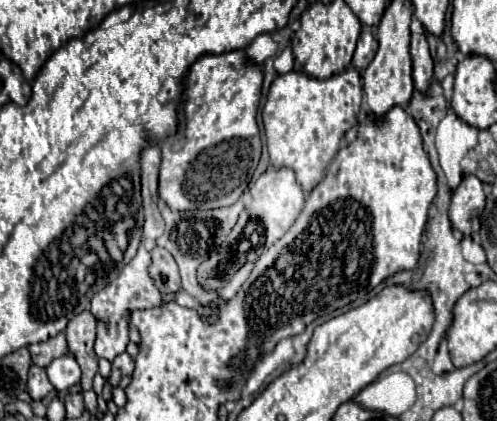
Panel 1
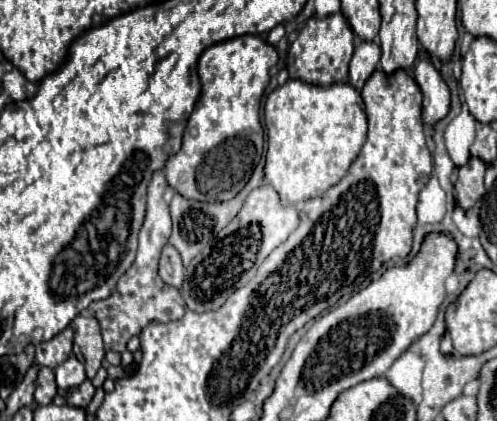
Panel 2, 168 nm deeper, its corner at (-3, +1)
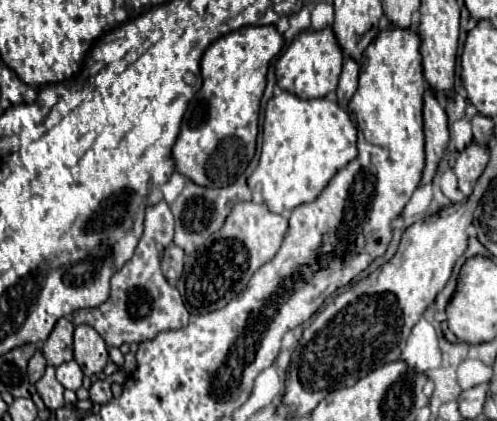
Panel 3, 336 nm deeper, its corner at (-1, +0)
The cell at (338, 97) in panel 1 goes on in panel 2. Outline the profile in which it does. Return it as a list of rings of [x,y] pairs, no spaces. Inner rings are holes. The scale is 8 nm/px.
[[[287,80],[267,96],[264,123],[269,132],[265,182],[279,192],[283,204],[305,202],[337,184],[357,158],[367,136],[361,94],[349,82],[317,86]]]

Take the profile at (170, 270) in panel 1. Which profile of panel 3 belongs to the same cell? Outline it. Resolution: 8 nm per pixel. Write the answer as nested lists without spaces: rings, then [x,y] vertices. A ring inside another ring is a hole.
[[[171,245],[165,249],[161,267],[163,267],[163,273],[171,285],[177,285],[177,279],[183,273],[183,257],[185,257],[185,253],[177,245]]]

